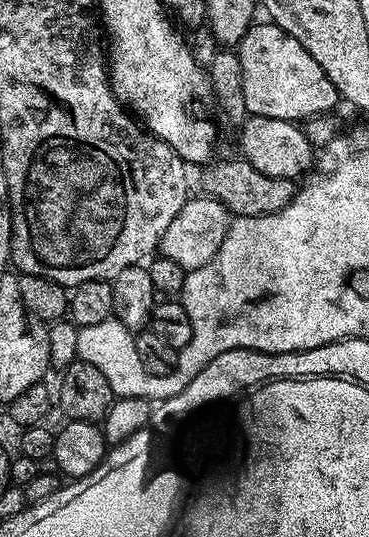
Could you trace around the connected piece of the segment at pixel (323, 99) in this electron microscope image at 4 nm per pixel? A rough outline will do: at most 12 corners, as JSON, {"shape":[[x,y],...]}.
{"shape":[[296,38],[237,45],[248,113],[302,122],[341,97]]}

